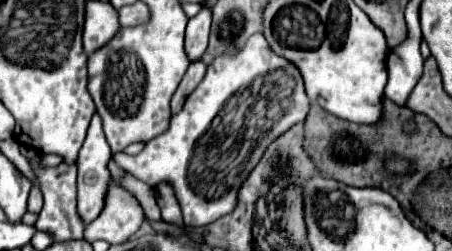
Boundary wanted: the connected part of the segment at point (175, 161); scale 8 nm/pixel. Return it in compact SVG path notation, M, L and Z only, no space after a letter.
M255 33L239 55L231 55L231 59L215 59L215 63L207 67L203 81L193 91L193 95L189 95L183 109L171 117L169 129L165 133L151 139L139 155L127 155L119 151L113 153L113 161L151 187L161 181L171 181L175 195L179 197L183 223L189 227L205 227L235 209L237 191L261 159L267 143L279 137L287 127L303 121L309 113L309 107L311 101L305 93L299 69L289 59L277 55L265 41L265 35Z

